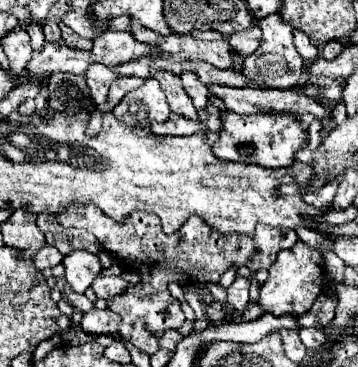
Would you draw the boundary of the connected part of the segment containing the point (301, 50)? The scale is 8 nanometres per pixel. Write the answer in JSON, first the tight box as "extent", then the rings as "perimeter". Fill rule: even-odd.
{"extent":[294,28,318,62],"perimeter":[[[294,28],[294,44],[296,44],[296,50],[298,54],[306,60],[306,62],[312,62],[316,60],[318,56],[318,48],[308,40],[308,36],[304,32],[300,32],[298,28]]]}

